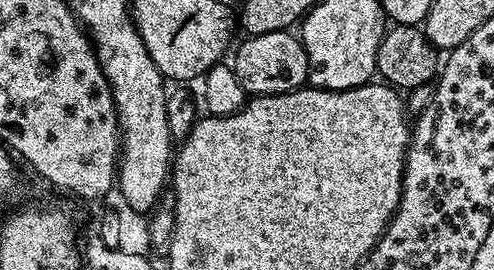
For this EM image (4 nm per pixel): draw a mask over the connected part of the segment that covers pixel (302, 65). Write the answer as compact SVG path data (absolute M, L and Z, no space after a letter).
M292 31L268 32L249 36L241 45L236 45L231 56L231 67L246 93L253 96L274 96L292 92L294 88L306 87L309 79L309 59L305 47Z

